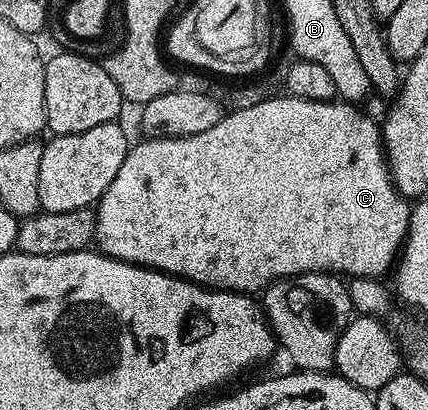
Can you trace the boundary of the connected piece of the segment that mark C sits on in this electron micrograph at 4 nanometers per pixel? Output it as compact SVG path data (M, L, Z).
M290 96L269 97L261 104L251 108L234 109L226 113L213 128L199 135L182 138L151 138L130 145L123 164L115 180L103 192L100 202L96 203L97 232L95 246L100 253L118 258L124 262L134 262L136 266L146 266L177 278L186 278L210 290L234 290L250 296L264 292L272 282L290 278L307 272L323 272L348 276L349 278L380 279L394 269L395 263L405 245L409 234L410 203L402 198L389 174L389 163L385 161L385 151L381 140L381 126L373 123L361 111L360 105L344 100L321 102L319 99L299 99Z

